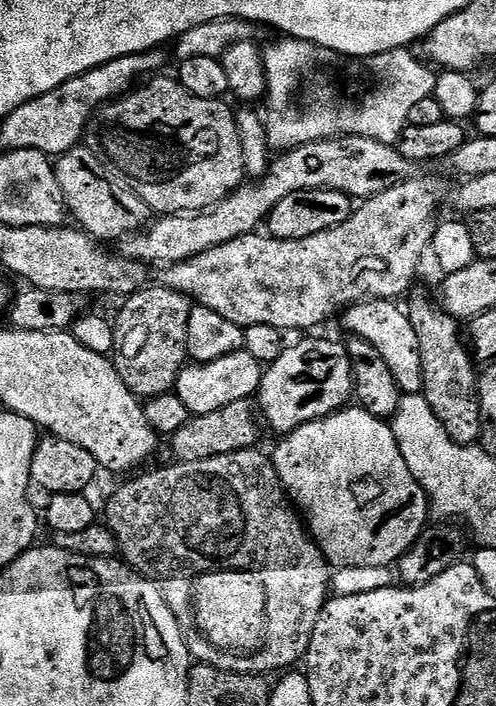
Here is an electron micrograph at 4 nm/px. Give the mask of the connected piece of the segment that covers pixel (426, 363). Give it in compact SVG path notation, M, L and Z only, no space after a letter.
M428 296L414 297L406 304L406 311L418 334L424 379L422 394L430 402L430 410L434 410L438 422L442 422L454 442L475 445L480 439L478 368L473 353L466 347L461 325L433 297L432 300Z

